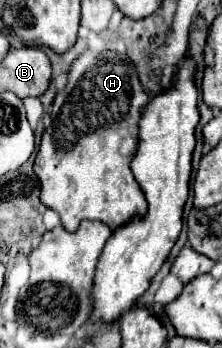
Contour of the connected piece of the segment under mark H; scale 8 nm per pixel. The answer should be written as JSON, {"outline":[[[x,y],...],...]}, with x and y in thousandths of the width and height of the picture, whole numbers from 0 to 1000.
{"outline":[[[387,144],[324,178],[306,241],[243,282],[234,362],[198,374],[153,466],[153,489],[189,534],[180,575],[198,592],[270,615],[279,649],[306,667],[333,667],[369,632],[450,632],[514,661],[568,644],[586,626],[658,615],[658,569],[604,517],[586,460],[622,420],[631,310],[667,299],[667,287],[676,282],[631,241],[613,190],[568,155],[514,144],[459,144],[450,155],[423,155],[414,144]]]}

